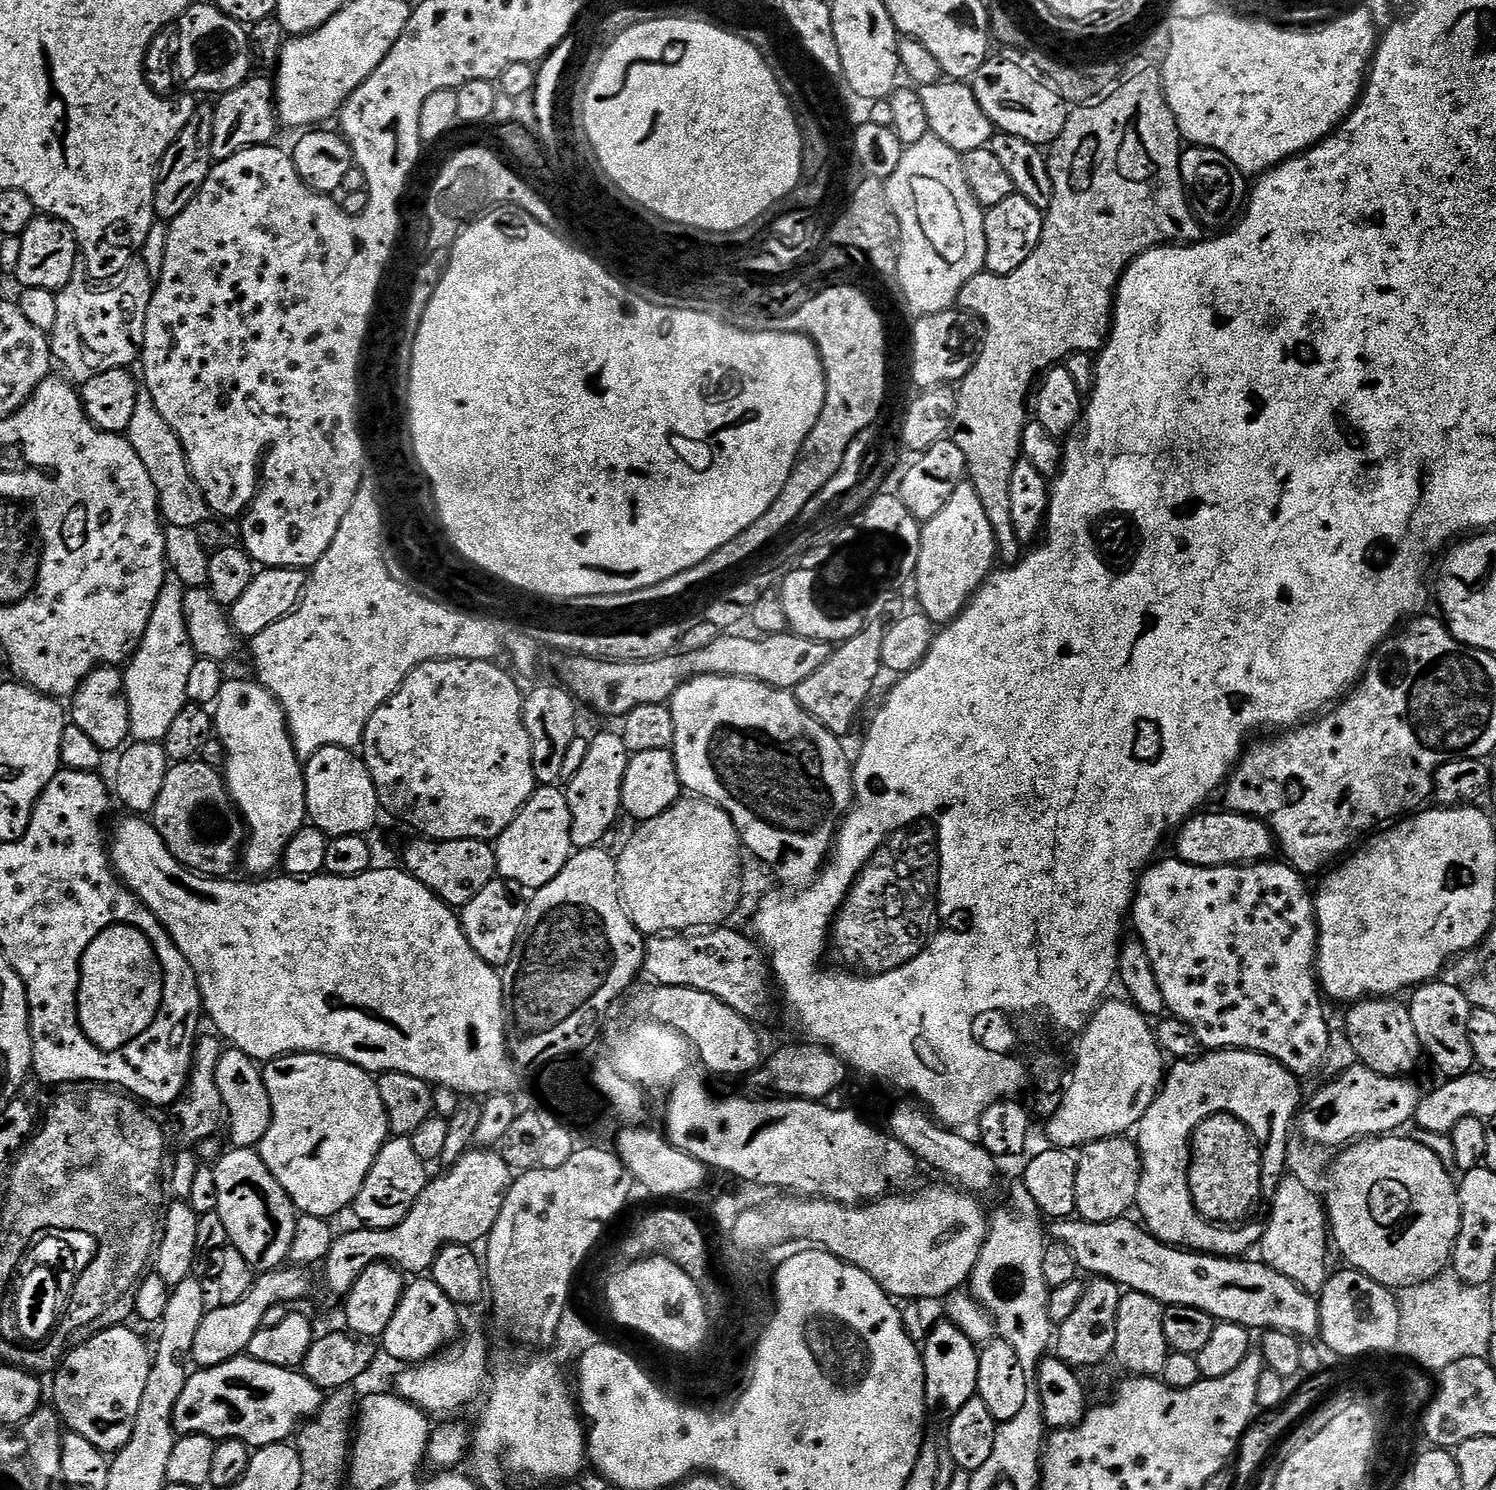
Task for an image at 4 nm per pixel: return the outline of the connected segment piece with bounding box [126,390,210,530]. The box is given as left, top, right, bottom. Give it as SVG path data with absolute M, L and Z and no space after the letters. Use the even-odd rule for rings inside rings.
M147 390L137 391L134 402L134 414L130 417L130 426L126 433L130 446L138 453L138 458L146 466L150 474L150 482L154 482L154 490L158 494L160 515L165 525L173 524L176 528L194 530L202 522L210 519L210 509L198 482L190 474L190 466L186 462L186 454L182 450L182 442L174 430L170 430L170 422L162 418L158 406L154 406L154 398Z

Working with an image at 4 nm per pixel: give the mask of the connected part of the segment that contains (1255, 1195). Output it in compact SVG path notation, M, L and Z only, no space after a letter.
M1228 1113L1208 1116L1192 1132L1188 1185L1199 1214L1209 1223L1241 1223L1257 1204L1263 1179L1263 1153L1248 1127Z

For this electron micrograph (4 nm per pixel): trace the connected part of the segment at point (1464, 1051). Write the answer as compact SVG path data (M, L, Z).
M1429 982L1419 985L1411 993L1410 1007L1414 1018L1414 1031L1418 1033L1418 1042L1423 1055L1432 1059L1432 1064L1441 1072L1441 1077L1455 1078L1469 1075L1473 1071L1474 1061L1470 1050L1470 1034L1466 1034L1466 1022L1470 1022L1472 1005L1451 982Z

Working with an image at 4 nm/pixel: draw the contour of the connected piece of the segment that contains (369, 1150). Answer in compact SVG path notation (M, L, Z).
M313 1052L279 1056L277 1060L267 1061L262 1071L270 1094L272 1121L259 1142L258 1151L270 1174L278 1178L297 1213L329 1218L344 1207L353 1207L362 1182L366 1182L366 1174L370 1174L370 1166L374 1166L376 1155L390 1138L386 1106L382 1106L382 1094L378 1094L373 1073L345 1060Z

